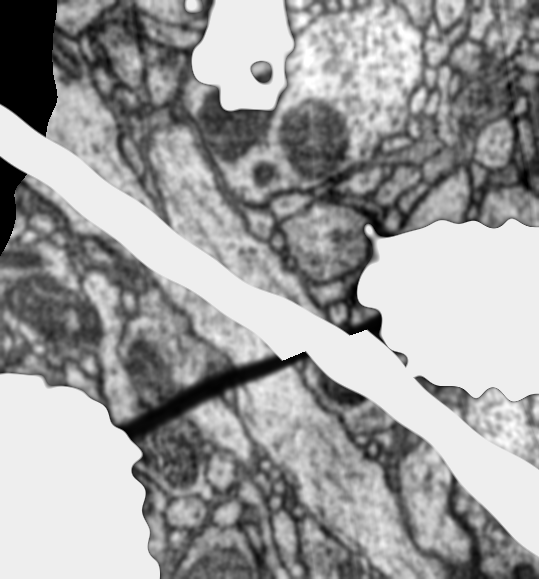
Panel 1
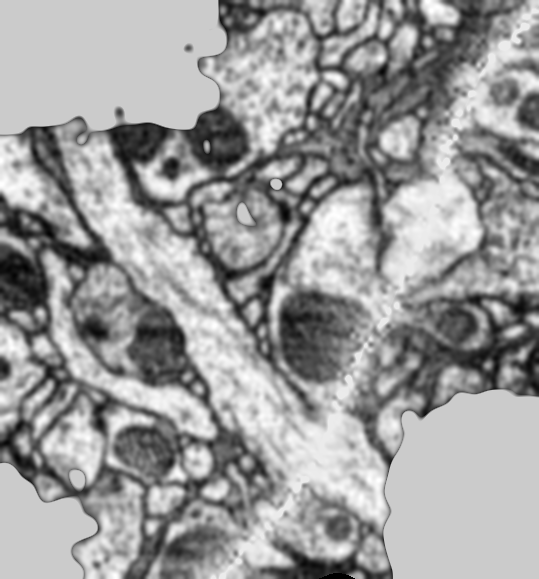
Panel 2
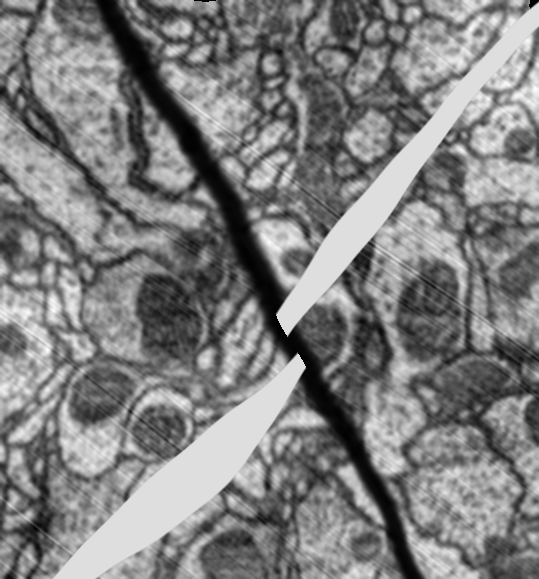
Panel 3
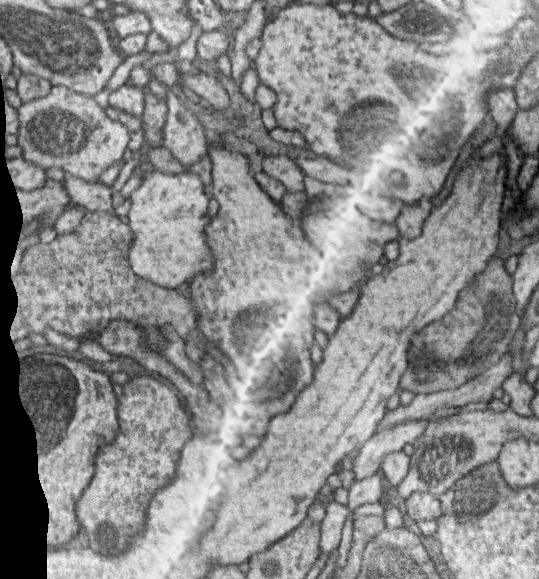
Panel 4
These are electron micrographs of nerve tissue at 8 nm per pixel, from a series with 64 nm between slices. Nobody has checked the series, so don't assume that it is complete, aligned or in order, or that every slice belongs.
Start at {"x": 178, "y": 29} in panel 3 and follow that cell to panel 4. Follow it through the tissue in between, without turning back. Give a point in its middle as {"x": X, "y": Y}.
{"x": 390, "y": 0}

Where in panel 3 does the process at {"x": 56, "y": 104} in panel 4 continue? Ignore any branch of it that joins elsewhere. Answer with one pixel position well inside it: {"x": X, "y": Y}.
{"x": 506, "y": 131}

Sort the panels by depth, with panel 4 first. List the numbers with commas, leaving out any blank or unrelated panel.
4, 1, 2, 3

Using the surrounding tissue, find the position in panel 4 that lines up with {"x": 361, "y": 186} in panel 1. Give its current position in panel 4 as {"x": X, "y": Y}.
{"x": 323, "y": 174}

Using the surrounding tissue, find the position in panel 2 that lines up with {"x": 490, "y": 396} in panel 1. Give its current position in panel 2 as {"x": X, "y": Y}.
{"x": 456, "y": 384}

